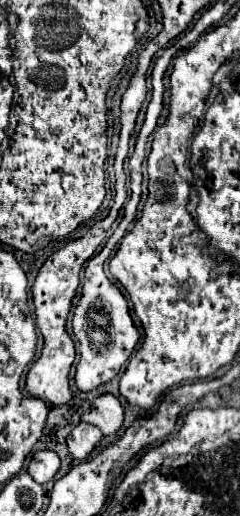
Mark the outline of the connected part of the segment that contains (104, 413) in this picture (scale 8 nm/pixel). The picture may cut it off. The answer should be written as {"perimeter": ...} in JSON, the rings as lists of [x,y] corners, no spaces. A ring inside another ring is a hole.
{"perimeter":[[[101,395],[91,403],[91,409],[81,417],[85,423],[91,423],[103,431],[103,435],[115,437],[123,427],[123,407],[117,397]]]}

